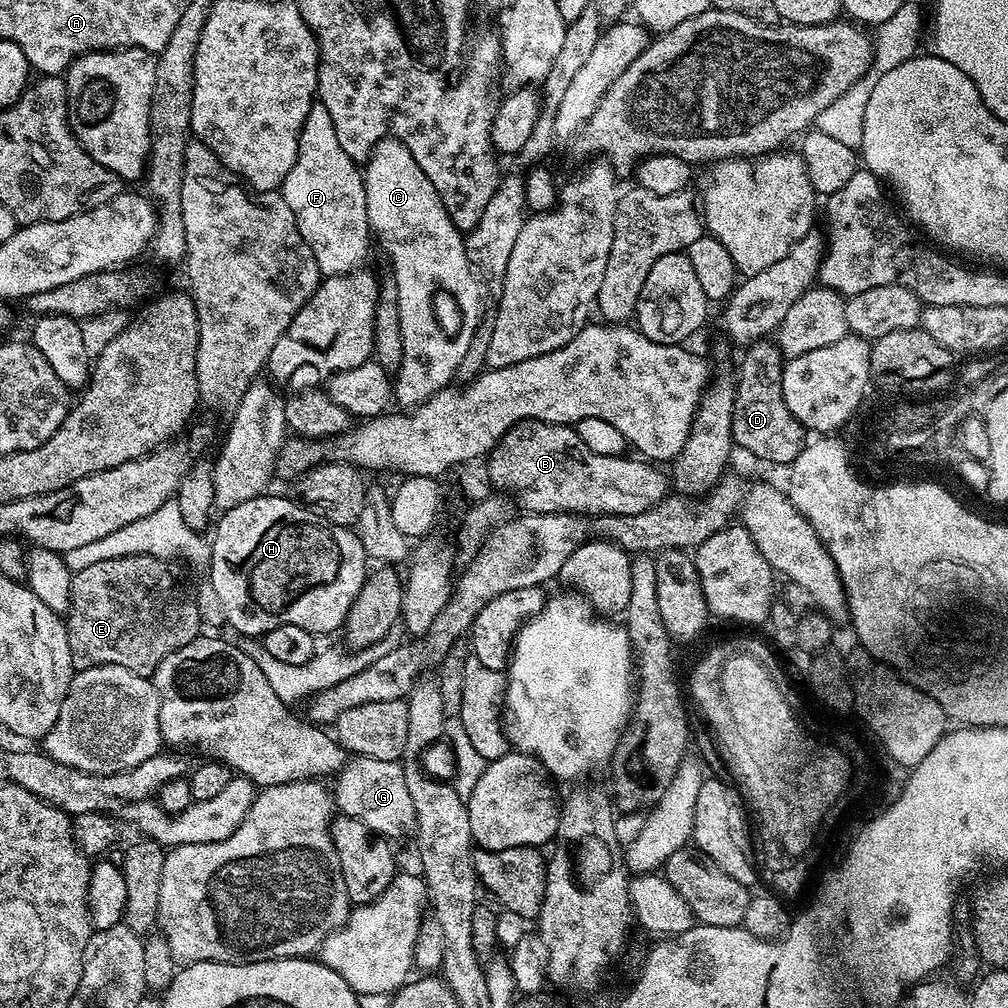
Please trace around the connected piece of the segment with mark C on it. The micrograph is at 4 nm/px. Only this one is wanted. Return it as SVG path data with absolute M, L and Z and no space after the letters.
M391 138L379 140L363 165L362 175L368 226L388 251L392 259L390 268L398 284L404 358L394 378L394 400L401 409L411 410L427 404L437 392L445 391L452 379L457 379L462 358L466 358L466 350L470 350L470 338L474 338L474 330L478 330L478 322L484 317L484 300L466 258L465 237L454 226L438 190L434 190L430 178L422 174L422 166L414 162L414 154L410 154L406 145Z

